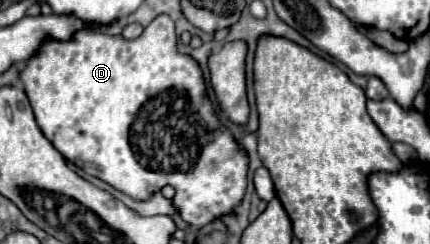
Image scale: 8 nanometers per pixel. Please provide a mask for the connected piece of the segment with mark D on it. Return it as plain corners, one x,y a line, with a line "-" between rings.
158,16
154,18
144,32
134,38
134,40
124,40
122,36
110,36
110,34
102,34
102,32
92,32
92,30
80,30
74,34
74,38
70,42
46,42
36,56
32,56
24,70
20,72
20,80
24,86
24,92
34,108
34,116
38,122
38,128
42,130
42,134
52,142
52,146
72,164
76,164
78,168
82,168
86,174
96,176
104,182
108,182
110,186
122,190
124,194
136,198
136,200
146,200
150,198
154,192
158,192
160,188
164,188
166,184
170,184
176,190
176,202
174,208
180,212
182,220
192,222
192,224
208,224
210,220
216,220
228,212
234,212
234,208
242,202
244,192
246,192
246,178
248,178
248,154
242,148
242,144
232,136
232,132
220,122
218,114
214,112
214,106
210,106
210,100
206,96
206,82
204,82
204,74
200,64
188,56
188,54
180,54
174,42
174,22
170,16

